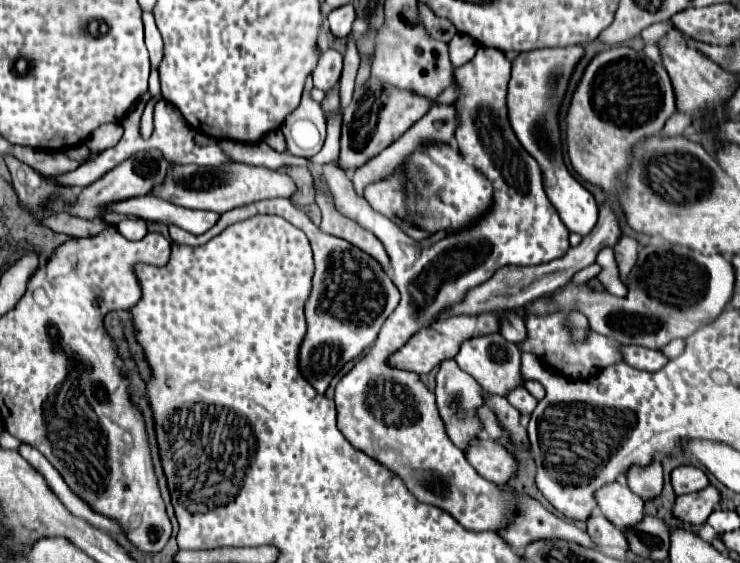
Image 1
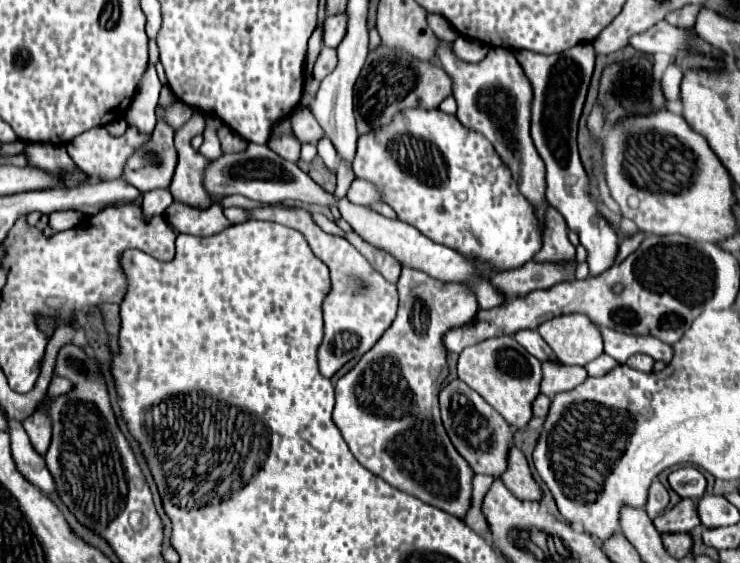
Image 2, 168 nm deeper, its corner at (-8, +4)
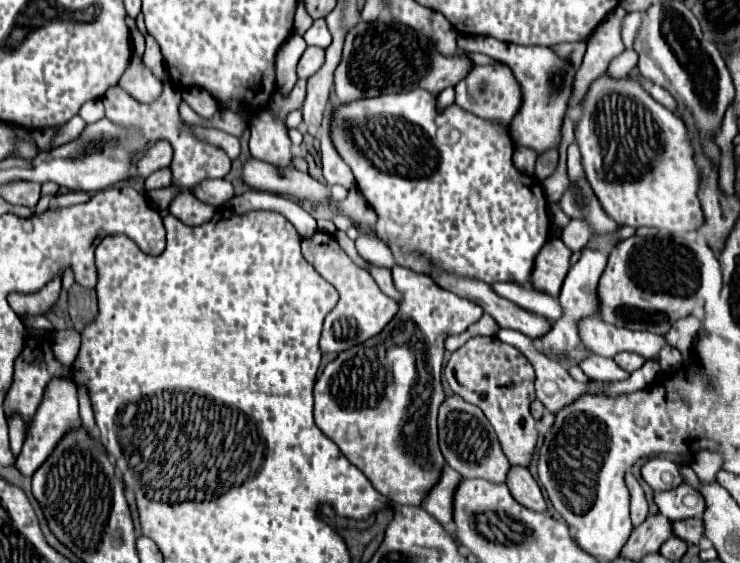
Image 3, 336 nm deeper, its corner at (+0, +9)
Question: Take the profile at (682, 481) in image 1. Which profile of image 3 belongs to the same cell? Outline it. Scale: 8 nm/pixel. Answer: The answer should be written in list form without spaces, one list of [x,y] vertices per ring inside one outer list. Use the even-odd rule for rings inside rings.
[[[650,458],[640,468],[640,474],[654,492],[670,490],[670,488],[676,488],[682,484],[682,478],[680,478],[676,464],[668,458]]]

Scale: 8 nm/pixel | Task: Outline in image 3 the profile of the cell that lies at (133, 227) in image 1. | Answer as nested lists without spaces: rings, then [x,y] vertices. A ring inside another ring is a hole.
[[[162,168],[156,170],[152,176],[146,178],[146,190],[154,190],[154,188],[164,188],[172,184],[172,170],[170,168]]]

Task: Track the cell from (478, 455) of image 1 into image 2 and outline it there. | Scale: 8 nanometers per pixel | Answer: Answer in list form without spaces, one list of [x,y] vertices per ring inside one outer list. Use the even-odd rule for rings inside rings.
[[[512,445],[512,449],[508,451],[508,469],[500,475],[500,479],[504,481],[504,485],[508,485],[508,489],[520,497],[520,499],[528,499],[528,501],[540,501],[542,491],[536,485],[536,481],[532,479],[528,461],[524,457],[524,453]]]

